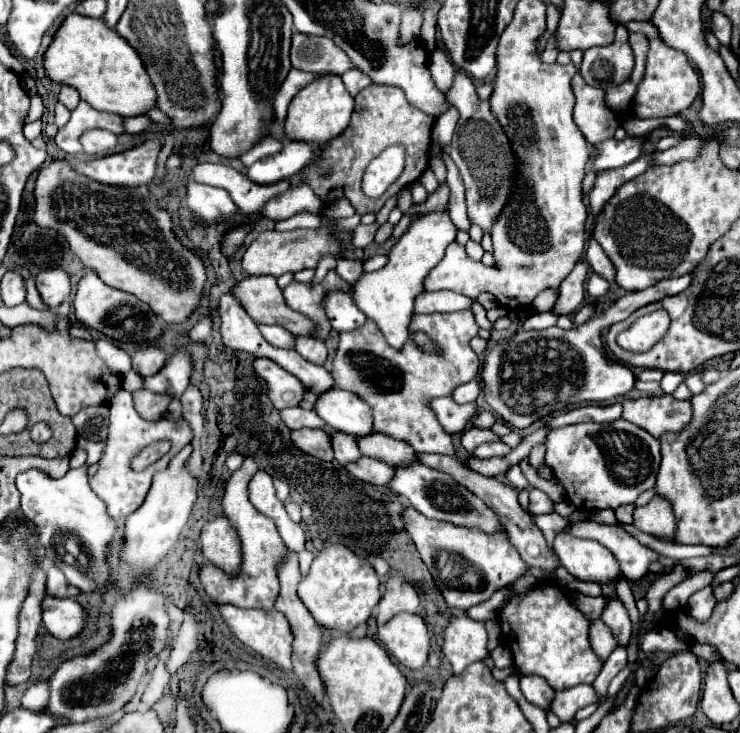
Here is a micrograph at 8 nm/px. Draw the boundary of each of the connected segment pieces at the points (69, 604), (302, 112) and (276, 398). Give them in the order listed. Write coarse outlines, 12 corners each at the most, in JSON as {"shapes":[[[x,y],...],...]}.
{"shapes":[[[43,599],[43,627],[57,639],[83,631],[75,599]],[[323,75],[289,103],[285,137],[309,145],[337,139],[353,97]],[[255,359],[275,409],[295,407],[303,383],[269,359]]]}

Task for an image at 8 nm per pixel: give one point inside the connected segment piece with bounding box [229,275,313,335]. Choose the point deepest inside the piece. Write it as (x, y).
(260, 296)

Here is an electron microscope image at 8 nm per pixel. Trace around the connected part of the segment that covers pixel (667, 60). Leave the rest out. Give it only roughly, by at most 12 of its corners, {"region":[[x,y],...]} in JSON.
{"region":[[629,21],[650,47],[631,104],[639,119],[678,115],[699,93],[699,73],[651,21]]}

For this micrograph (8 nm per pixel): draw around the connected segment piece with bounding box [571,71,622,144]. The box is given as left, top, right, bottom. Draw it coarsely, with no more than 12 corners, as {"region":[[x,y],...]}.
{"region":[[577,71],[575,123],[590,144],[611,139],[621,119],[605,91]]}

